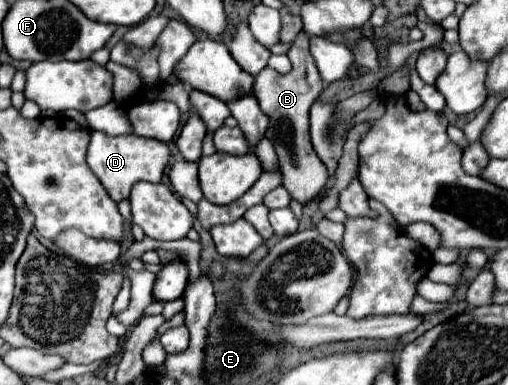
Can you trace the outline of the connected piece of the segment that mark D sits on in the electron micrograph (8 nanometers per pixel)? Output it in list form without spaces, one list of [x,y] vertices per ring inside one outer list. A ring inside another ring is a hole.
[[[99,131],[91,133],[91,143],[87,149],[87,163],[91,171],[99,177],[113,201],[129,199],[131,187],[137,181],[163,181],[163,173],[169,165],[171,149],[169,143],[157,139],[145,139],[137,135],[105,135]]]

